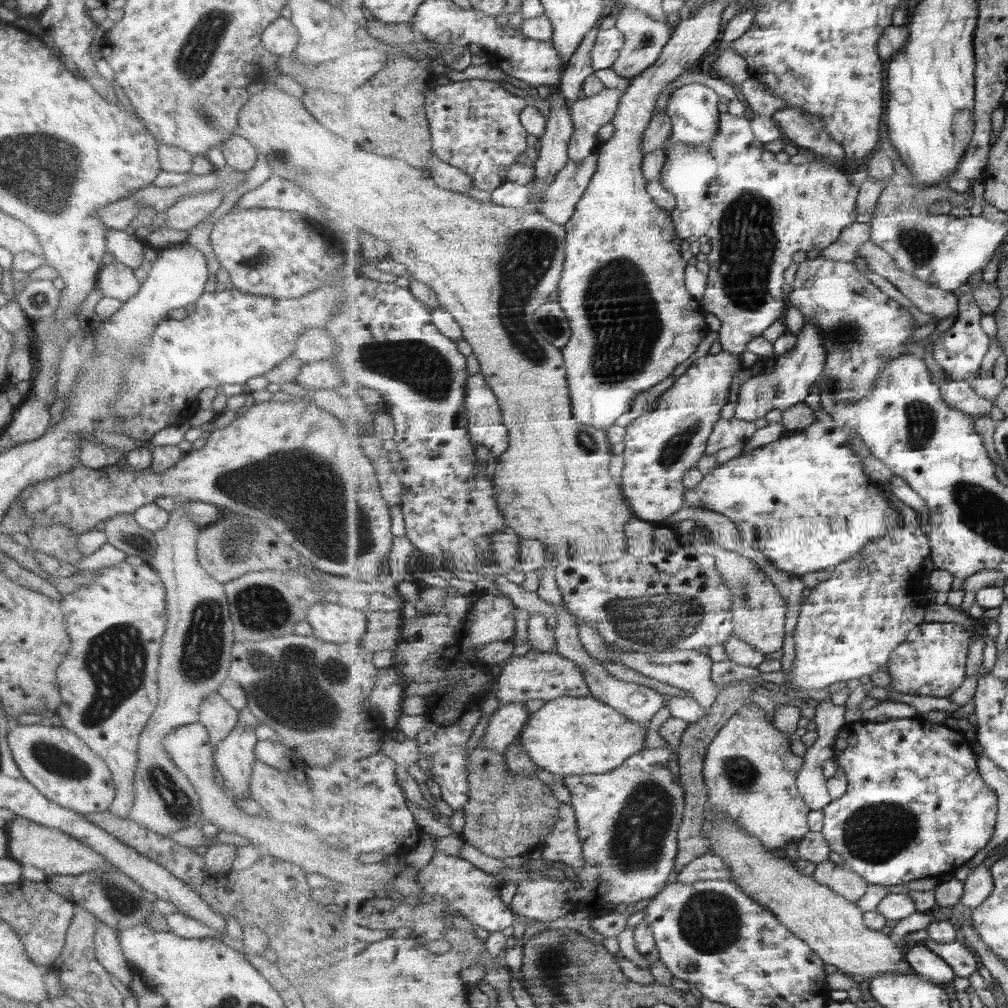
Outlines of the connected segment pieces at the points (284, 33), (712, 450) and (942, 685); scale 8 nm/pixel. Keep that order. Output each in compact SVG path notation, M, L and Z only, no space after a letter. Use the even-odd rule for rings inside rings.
M283 17L276 18L268 24L260 36L261 44L278 56L293 53L297 40L299 40L297 29L293 27L290 19Z
M721 417L713 428L713 434L709 436L706 454L715 455L723 448L747 444L747 441L755 436L755 432L757 432L757 426L752 422L735 417L728 420Z
M927 622L911 630L889 659L891 686L899 693L935 698L951 697L962 688L967 674L967 656L971 647L970 630L959 623Z

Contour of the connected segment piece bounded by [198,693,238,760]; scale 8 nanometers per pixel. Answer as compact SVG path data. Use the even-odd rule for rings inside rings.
M217 693L202 700L198 722L207 730L212 760L216 745L219 745L237 725L237 716L235 708L227 704Z

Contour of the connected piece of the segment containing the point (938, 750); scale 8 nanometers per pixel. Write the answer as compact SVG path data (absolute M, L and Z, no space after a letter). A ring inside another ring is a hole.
M918 716L916 718L889 719L881 723L862 719L846 724L840 733L835 747L834 760L846 773L847 789L841 798L835 799L824 808L825 821L822 834L826 836L832 850L843 858L850 870L861 874L871 884L880 884L885 887L907 884L913 880L927 878L927 876L940 879L941 876L954 873L961 866L965 866L979 850L983 850L991 842L998 824L999 797L994 788L991 788L991 785L983 780L983 776L979 772L976 754L972 750L973 743L969 742L960 730L949 729L945 724L933 724Z

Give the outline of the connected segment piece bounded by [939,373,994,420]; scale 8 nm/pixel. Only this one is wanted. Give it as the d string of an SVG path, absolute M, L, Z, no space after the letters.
M945 373L945 382L939 388L947 405L971 415L973 420L979 416L989 416L989 412L993 410L994 401L979 396L970 381L953 380Z

